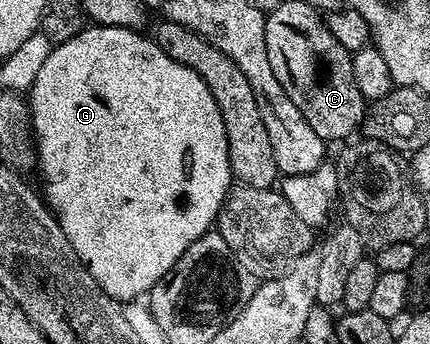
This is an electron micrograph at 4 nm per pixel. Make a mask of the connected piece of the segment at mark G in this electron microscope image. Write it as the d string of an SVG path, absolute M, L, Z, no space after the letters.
M87 26L82 29L80 34L76 34L76 38L68 38L68 42L63 44L55 44L51 47L48 58L44 58L44 62L40 66L40 74L36 74L36 82L28 89L28 103L30 106L30 119L32 121L32 132L36 137L36 160L38 156L38 168L42 171L42 180L46 183L46 192L44 191L44 199L58 220L58 225L64 230L64 234L68 238L68 242L72 242L72 250L76 250L76 254L84 262L84 266L92 274L92 278L96 278L96 282L116 301L134 302L139 298L145 297L154 289L156 282L160 282L160 278L164 278L168 274L168 270L172 270L172 266L176 266L176 262L180 258L180 254L184 254L184 250L188 250L188 246L192 242L196 242L196 238L200 238L205 232L211 231L215 227L218 212L222 209L222 203L225 202L226 196L230 193L232 187L232 173L230 170L230 147L228 146L228 134L224 130L224 118L220 114L220 106L216 106L216 98L212 98L212 90L208 90L208 86L204 82L204 78L200 74L196 74L196 70L192 70L188 66L184 66L180 62L176 62L172 58L168 58L168 54L164 54L164 50L160 50L160 46L149 36L142 36L141 31L133 28L108 28L105 26Z

